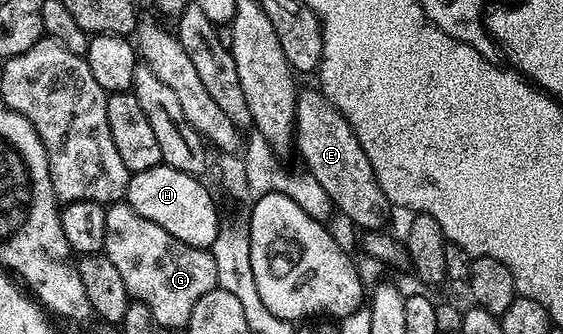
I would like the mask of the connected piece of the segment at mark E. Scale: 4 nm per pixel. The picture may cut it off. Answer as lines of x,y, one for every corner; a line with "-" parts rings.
303,88
298,94
294,139
296,153
306,164
303,165
305,172
312,174
320,182
320,187
328,191
328,199
332,199
335,210
343,213
352,224
359,225
362,231
381,230
386,216
392,212
390,201
384,195
372,171
372,163
368,163
368,155
364,155
364,147
360,147
352,127
317,88

